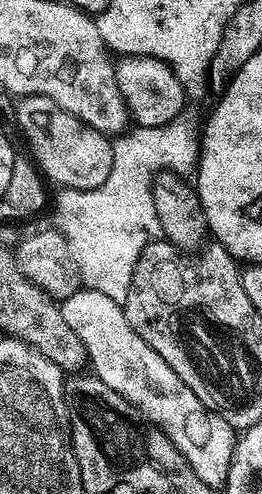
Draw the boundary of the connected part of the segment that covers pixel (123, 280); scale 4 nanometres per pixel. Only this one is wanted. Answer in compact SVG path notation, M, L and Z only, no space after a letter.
M177 118L171 124L153 128L136 126L125 131L111 141L112 165L106 182L97 188L57 191L54 224L68 244L79 283L98 290L98 294L106 294L106 298L114 298L121 305L130 290L134 266L157 231L150 177L162 171L186 174L198 162L194 136L182 121Z

